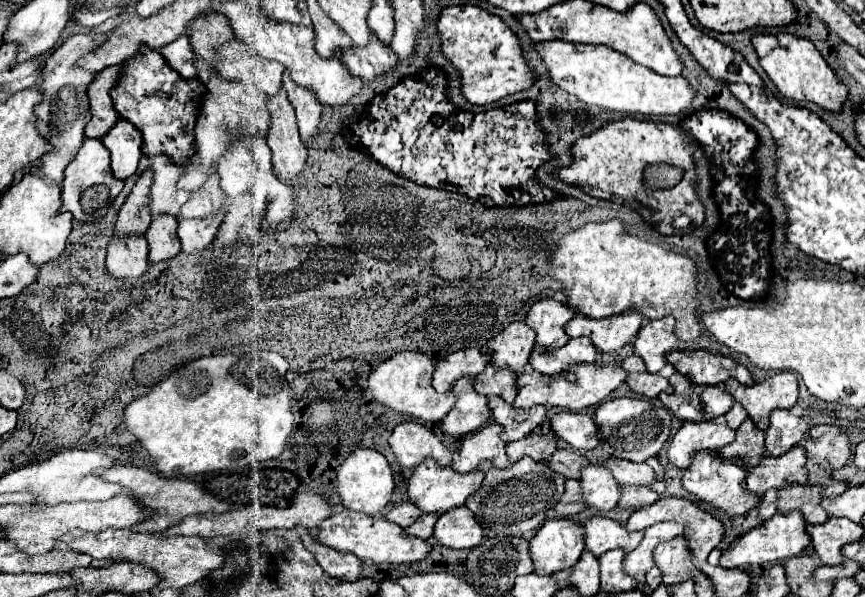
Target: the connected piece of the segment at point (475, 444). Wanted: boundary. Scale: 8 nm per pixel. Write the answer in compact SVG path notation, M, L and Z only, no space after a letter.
M490 423L490 425L482 427L480 431L464 437L460 451L458 451L460 457L456 457L452 461L452 467L460 473L468 473L486 459L492 461L500 469L508 467L510 461L506 455L506 443L500 437L502 429L504 427L498 423Z

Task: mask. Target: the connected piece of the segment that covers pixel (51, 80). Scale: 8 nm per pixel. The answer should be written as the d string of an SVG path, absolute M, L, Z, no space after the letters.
M76 33L70 35L46 61L44 71L42 71L42 93L44 99L42 103L36 105L34 113L38 117L38 131L48 139L50 147L48 151L42 155L42 171L48 179L60 183L64 179L64 169L66 165L76 157L78 149L82 147L84 141L84 127L90 121L90 109L88 109L88 97L86 97L86 89L94 79L94 73L90 73L88 69L78 67L78 61L88 55L88 51L92 53L92 49L100 47L106 41L106 33Z

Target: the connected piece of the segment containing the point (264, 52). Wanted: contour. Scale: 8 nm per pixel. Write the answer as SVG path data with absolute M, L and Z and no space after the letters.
M228 1L224 5L216 5L216 11L224 13L230 19L232 29L236 29L236 39L244 41L260 57L282 63L290 71L292 81L304 89L310 89L320 105L344 107L350 105L350 99L360 93L362 81L356 81L356 77L348 77L348 71L344 69L340 59L324 59L316 53L316 35L312 29L300 29L294 25L280 25L276 21L268 21L268 17L260 17L256 9L248 9L248 5L244 5L242 1Z

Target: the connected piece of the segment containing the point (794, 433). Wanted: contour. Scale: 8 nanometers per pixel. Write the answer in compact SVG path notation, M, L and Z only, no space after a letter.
M774 409L770 413L770 427L766 431L766 451L764 455L784 455L788 453L796 443L800 443L802 439L808 437L810 431L810 423L804 421L804 415L794 415L790 409Z

